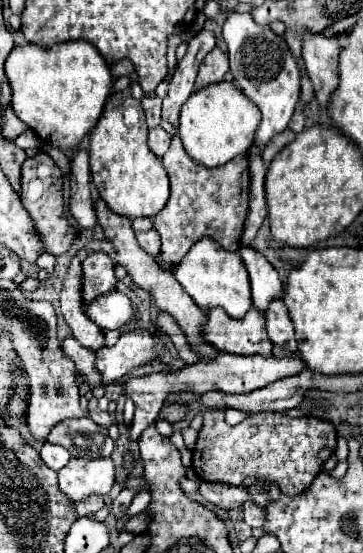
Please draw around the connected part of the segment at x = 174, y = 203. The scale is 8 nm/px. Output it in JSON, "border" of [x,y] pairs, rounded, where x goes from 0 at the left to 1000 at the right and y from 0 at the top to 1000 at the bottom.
{"border":[[[477,246],[471,268],[449,282],[449,300],[471,325],[471,358],[455,369],[455,376],[421,394],[421,412],[444,427],[449,474],[466,481],[488,481],[504,470],[504,463],[521,456],[521,448],[559,427],[598,434],[631,456],[653,456],[664,445],[669,405],[675,405],[675,394],[686,383],[686,293],[680,293],[680,282],[653,282],[647,289],[636,289],[603,304],[565,304],[565,300],[532,293],[499,260],[499,250]]]}

